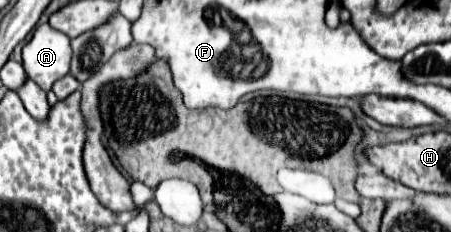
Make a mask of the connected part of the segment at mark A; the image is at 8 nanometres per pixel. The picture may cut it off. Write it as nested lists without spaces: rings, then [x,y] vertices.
[[[49,23],[39,25],[35,29],[31,41],[23,47],[23,67],[25,67],[27,75],[29,75],[29,79],[33,79],[43,91],[51,91],[53,83],[69,73],[71,57],[73,57],[71,39],[67,35],[63,35],[61,31],[53,29]]]

